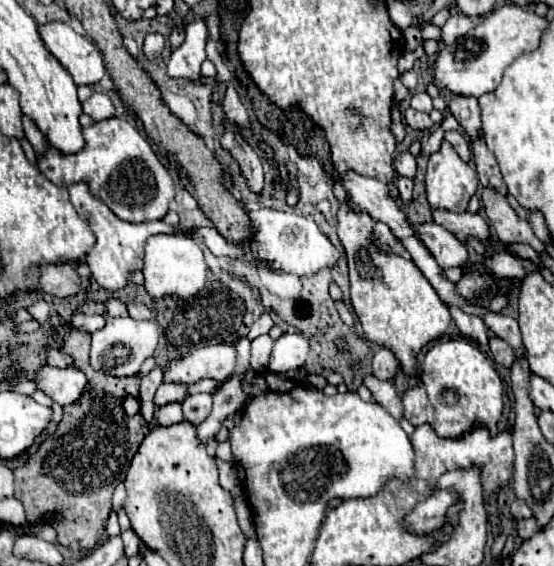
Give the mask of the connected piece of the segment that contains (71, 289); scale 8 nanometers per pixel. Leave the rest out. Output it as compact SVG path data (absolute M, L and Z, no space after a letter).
M48 264L40 268L40 290L60 298L76 296L82 290L78 272L68 264Z

